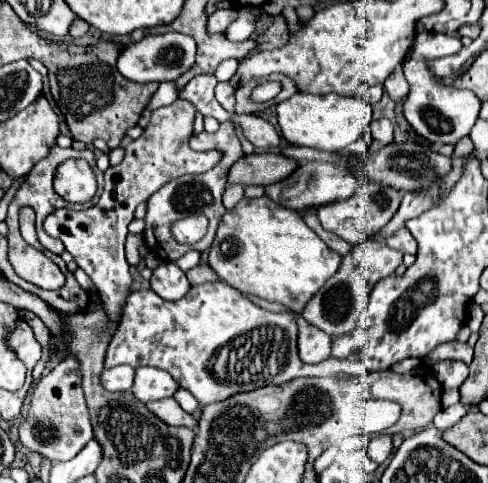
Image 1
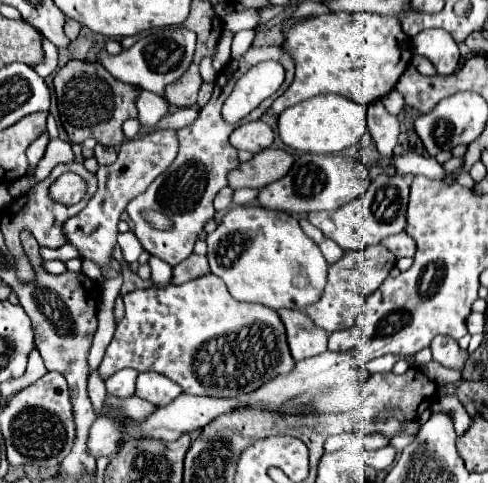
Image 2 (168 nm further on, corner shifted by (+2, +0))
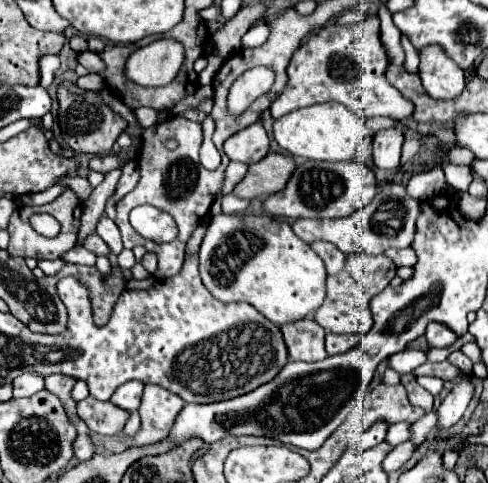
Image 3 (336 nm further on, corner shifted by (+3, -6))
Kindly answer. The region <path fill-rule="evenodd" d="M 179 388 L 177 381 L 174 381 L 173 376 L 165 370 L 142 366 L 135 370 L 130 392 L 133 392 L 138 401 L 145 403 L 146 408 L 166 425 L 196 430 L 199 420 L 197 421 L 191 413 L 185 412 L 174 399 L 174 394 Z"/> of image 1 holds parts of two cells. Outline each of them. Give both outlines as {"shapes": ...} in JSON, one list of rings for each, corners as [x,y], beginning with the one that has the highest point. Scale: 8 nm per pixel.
{"shapes":[[[[150,366],[138,367],[135,370],[135,378],[130,392],[138,401],[147,404],[151,401],[174,397],[179,389],[173,376],[163,369]]],[[[174,397],[151,401],[146,404],[146,408],[166,425],[188,427],[193,430],[196,430],[199,425],[199,420],[197,421],[191,413],[185,412]]]]}

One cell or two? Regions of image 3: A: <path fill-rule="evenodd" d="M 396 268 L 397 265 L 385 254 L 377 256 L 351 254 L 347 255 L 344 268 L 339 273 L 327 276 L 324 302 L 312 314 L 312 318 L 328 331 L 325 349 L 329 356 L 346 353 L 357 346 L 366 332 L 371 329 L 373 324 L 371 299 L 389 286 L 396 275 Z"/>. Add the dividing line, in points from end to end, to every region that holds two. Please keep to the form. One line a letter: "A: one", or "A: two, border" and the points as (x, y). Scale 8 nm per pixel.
A: two, border (328, 333), (359, 333), (362, 336)

